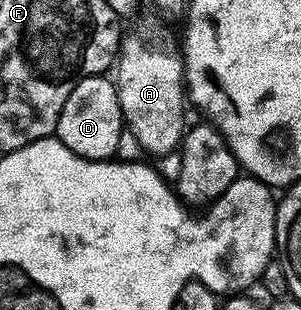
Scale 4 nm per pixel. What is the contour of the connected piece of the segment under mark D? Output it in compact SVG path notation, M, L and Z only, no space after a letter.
M109 76L89 77L68 95L68 103L60 111L56 136L76 155L89 161L108 161L118 152L120 135L124 132L122 108L118 98L118 86Z

